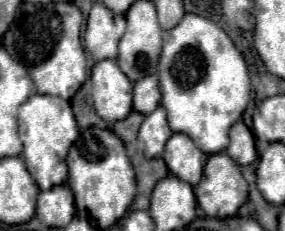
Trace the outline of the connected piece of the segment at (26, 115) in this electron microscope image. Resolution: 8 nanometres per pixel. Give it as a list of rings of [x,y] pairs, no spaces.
[[[32,95],[28,97],[26,103],[20,105],[18,109],[18,133],[20,141],[24,143],[22,159],[38,183],[38,187],[50,189],[52,185],[62,185],[68,177],[68,167],[66,167],[66,155],[78,137],[78,125],[70,107],[70,101],[62,97],[52,97],[52,95]]]

